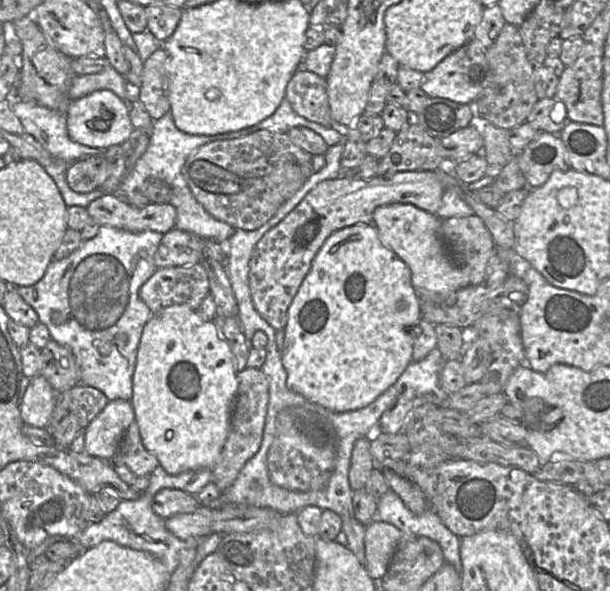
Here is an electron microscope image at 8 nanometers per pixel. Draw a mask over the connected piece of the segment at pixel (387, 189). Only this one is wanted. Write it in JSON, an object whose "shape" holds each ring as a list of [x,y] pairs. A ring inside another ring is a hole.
{"shape":[[[432,170],[403,171],[390,178],[375,176],[354,180],[345,177],[321,181],[255,246],[249,262],[249,286],[255,309],[276,331],[284,330],[289,306],[309,272],[314,257],[332,233],[357,223],[372,224],[375,209],[393,203],[412,204],[436,214],[444,191]]]}

